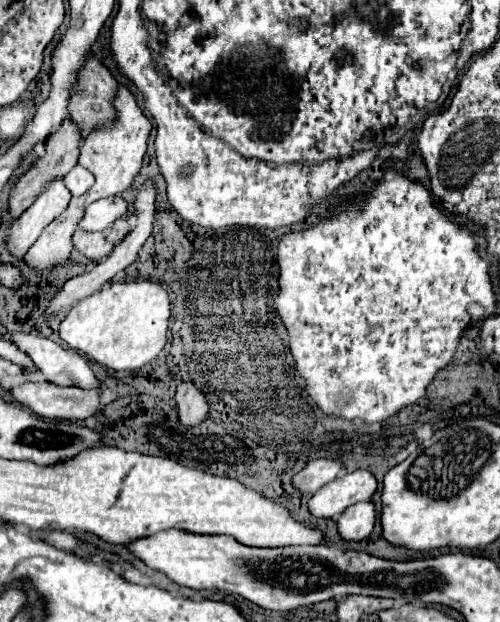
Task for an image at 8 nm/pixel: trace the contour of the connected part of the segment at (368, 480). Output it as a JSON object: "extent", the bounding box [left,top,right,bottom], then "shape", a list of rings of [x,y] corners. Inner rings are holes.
{"extent":[307,471,377,519],"shape":[[[353,471],[337,477],[321,487],[307,503],[315,519],[337,519],[341,511],[359,501],[369,501],[377,489],[377,481],[369,471]]]}

